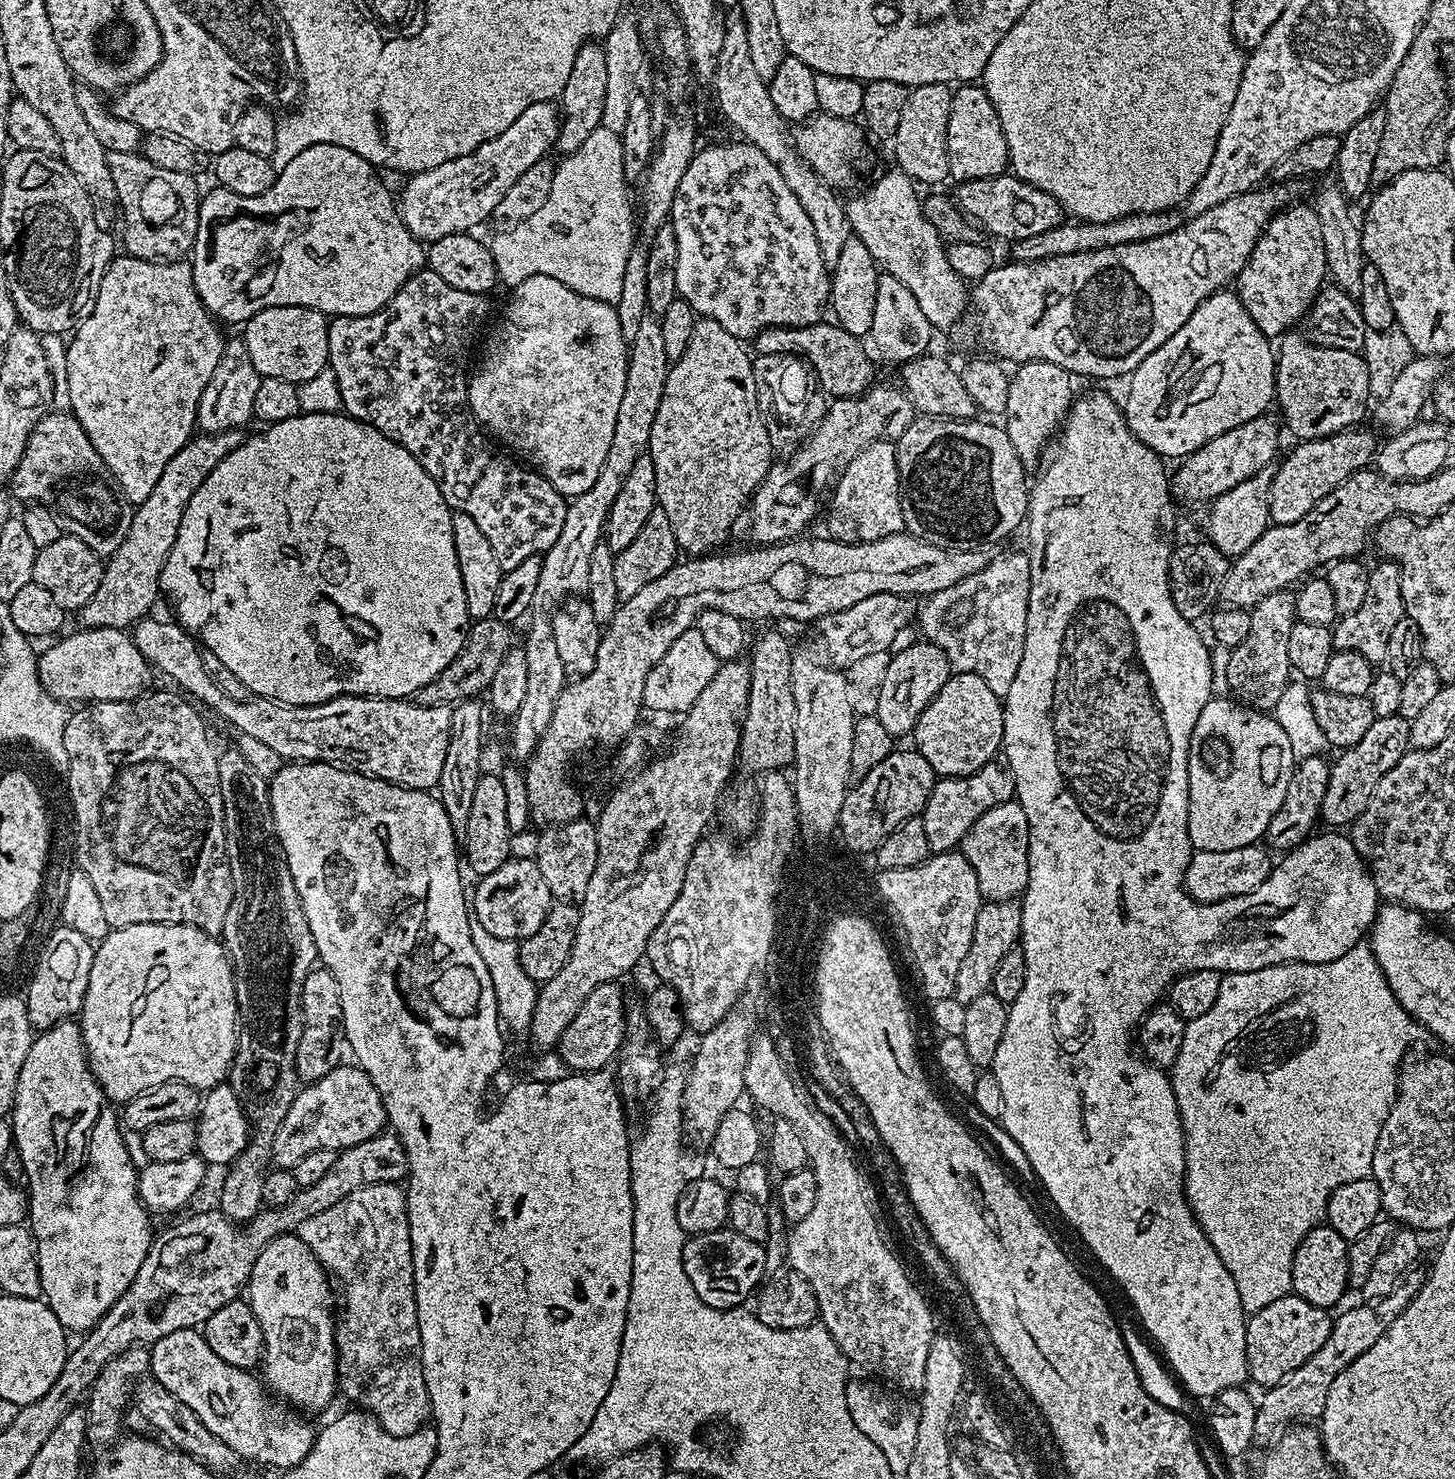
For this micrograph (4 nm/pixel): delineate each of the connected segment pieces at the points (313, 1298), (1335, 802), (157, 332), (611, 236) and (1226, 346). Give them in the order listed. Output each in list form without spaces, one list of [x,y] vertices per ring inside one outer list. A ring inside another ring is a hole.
[[[285,1234],[275,1236],[264,1247],[262,1254],[258,1254],[258,1258],[254,1262],[254,1270],[250,1274],[246,1285],[247,1302],[254,1310],[254,1314],[258,1318],[258,1326],[262,1326],[262,1334],[264,1335],[264,1355],[262,1357],[262,1369],[264,1368],[264,1376],[262,1375],[263,1383],[277,1397],[287,1401],[293,1409],[303,1410],[305,1413],[316,1412],[319,1408],[326,1407],[335,1396],[338,1396],[338,1365],[336,1362],[336,1328],[338,1324],[334,1319],[334,1312],[332,1316],[332,1288],[328,1285],[328,1280],[330,1281],[329,1273],[325,1272],[324,1267],[320,1264],[320,1259],[312,1253],[310,1246],[306,1246],[306,1242],[302,1242],[299,1235]]]
[[[1399,713],[1375,717],[1364,737],[1350,748],[1343,749],[1338,760],[1329,767],[1326,796],[1323,798],[1321,819],[1329,827],[1351,825],[1369,804],[1378,782],[1398,764],[1408,751],[1411,723]]]
[[[120,254],[109,264],[106,274],[102,278],[102,282],[98,286],[98,298],[94,302],[94,310],[90,310],[90,314],[81,324],[76,325],[74,335],[67,341],[68,353],[66,354],[66,386],[70,394],[70,402],[68,408],[71,415],[76,417],[77,422],[82,426],[82,430],[86,430],[86,434],[90,438],[90,442],[94,446],[94,450],[98,450],[98,454],[102,454],[102,462],[106,462],[106,466],[110,466],[110,474],[114,474],[114,478],[118,482],[118,486],[122,486],[122,490],[126,494],[126,498],[131,504],[138,505],[146,498],[150,498],[150,490],[154,490],[154,485],[158,483],[158,478],[162,478],[162,470],[166,470],[166,462],[170,462],[170,458],[174,458],[174,454],[178,454],[178,450],[182,450],[182,446],[186,446],[186,442],[191,440],[196,428],[196,407],[202,398],[202,390],[206,390],[206,382],[210,382],[210,374],[214,374],[214,370],[218,370],[218,362],[222,358],[222,350],[226,343],[226,336],[220,333],[221,325],[215,316],[208,313],[208,307],[200,301],[198,290],[194,286],[194,278],[192,277],[192,265],[187,259],[179,260],[143,260],[137,256]]]
[[[598,127],[578,150],[567,153],[559,161],[554,174],[554,186],[550,186],[550,198],[546,198],[538,214],[530,214],[522,222],[505,227],[490,240],[494,254],[496,275],[501,285],[515,286],[534,278],[534,274],[546,274],[558,278],[567,288],[586,298],[615,305],[622,294],[622,278],[626,278],[626,258],[634,247],[632,241],[632,208],[628,205],[629,181],[624,178],[622,142],[620,133]]]
[[[1221,290],[1203,300],[1194,310],[1194,314],[1190,314],[1190,318],[1186,318],[1186,326],[1182,326],[1182,330],[1178,330],[1176,337],[1166,338],[1166,342],[1162,342],[1162,346],[1158,346],[1158,350],[1154,350],[1154,354],[1147,356],[1130,373],[1128,382],[1128,397],[1122,400],[1122,411],[1124,420],[1128,423],[1128,429],[1160,457],[1183,458],[1189,456],[1194,450],[1198,450],[1206,442],[1218,438],[1218,434],[1226,434],[1226,430],[1234,430],[1254,418],[1265,415],[1269,411],[1268,407],[1273,407],[1276,395],[1276,352],[1273,341],[1265,338],[1262,330],[1258,330],[1258,326],[1254,326],[1254,318],[1250,318],[1250,314],[1246,314],[1246,306],[1242,306],[1240,297],[1236,295],[1235,291]]]

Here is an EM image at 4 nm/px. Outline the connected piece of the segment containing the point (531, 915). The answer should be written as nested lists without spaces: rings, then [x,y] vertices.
[[[509,858],[494,870],[494,874],[486,874],[475,881],[476,893],[473,896],[471,893],[470,908],[478,922],[482,922],[482,930],[494,934],[499,940],[519,942],[534,935],[542,922],[546,922],[554,899],[535,859],[516,859]]]

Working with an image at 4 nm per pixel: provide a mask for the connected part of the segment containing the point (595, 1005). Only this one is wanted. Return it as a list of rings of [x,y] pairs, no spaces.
[[[619,983],[598,986],[590,993],[590,998],[582,1002],[582,1010],[574,1014],[570,1026],[560,1036],[558,1054],[562,1062],[573,1073],[599,1072],[609,1067],[608,1063],[617,1059],[626,1039],[624,1032],[624,992]]]

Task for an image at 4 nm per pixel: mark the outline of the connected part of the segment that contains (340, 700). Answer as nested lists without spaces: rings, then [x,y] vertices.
[[[139,620],[131,629],[133,642],[142,650],[142,654],[157,673],[169,676],[177,689],[183,690],[193,701],[213,708],[232,730],[250,734],[250,738],[270,746],[284,762],[323,762],[339,764],[361,772],[364,776],[373,776],[379,780],[388,780],[403,788],[423,788],[432,790],[440,783],[442,762],[446,762],[446,745],[450,743],[450,718],[452,708],[446,704],[426,706],[411,699],[382,700],[378,696],[335,696],[321,704],[280,704],[276,700],[249,698],[239,700],[230,698],[214,678],[202,666],[202,648],[194,637],[179,623],[168,620]]]

